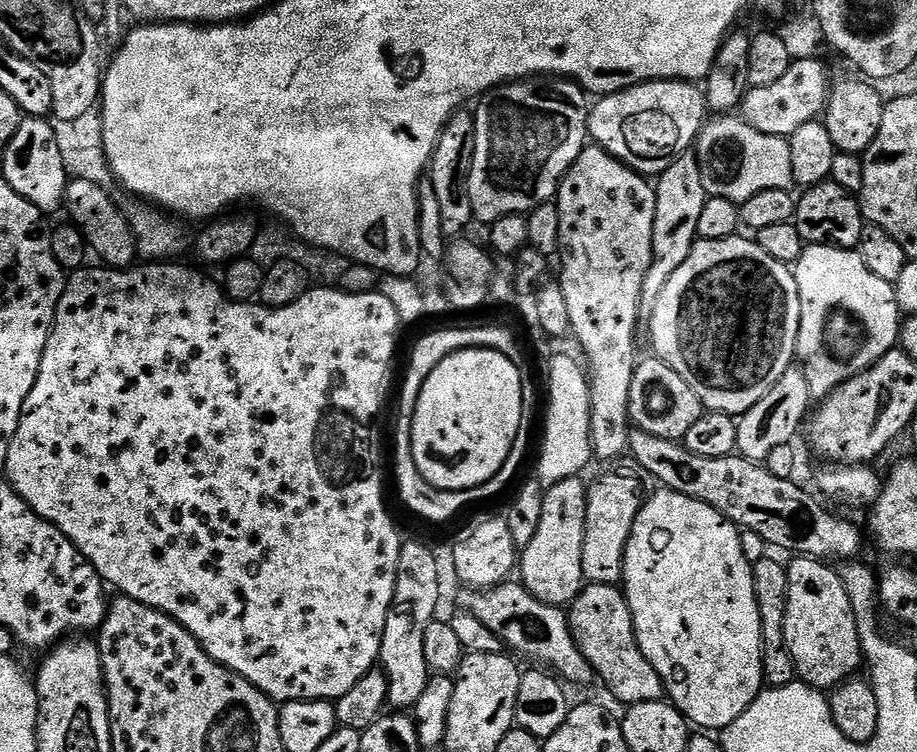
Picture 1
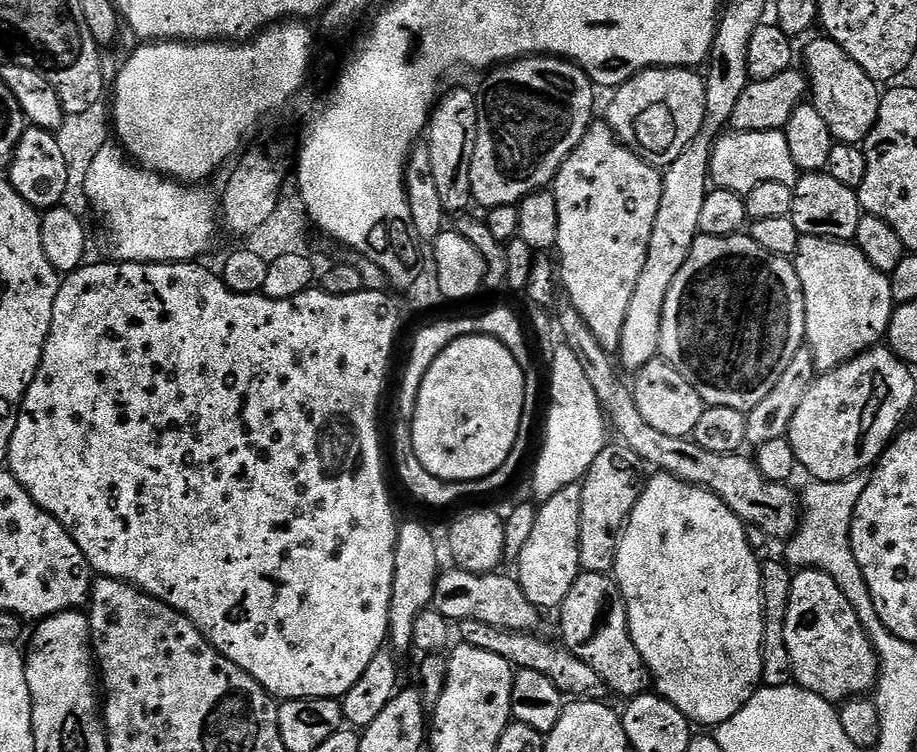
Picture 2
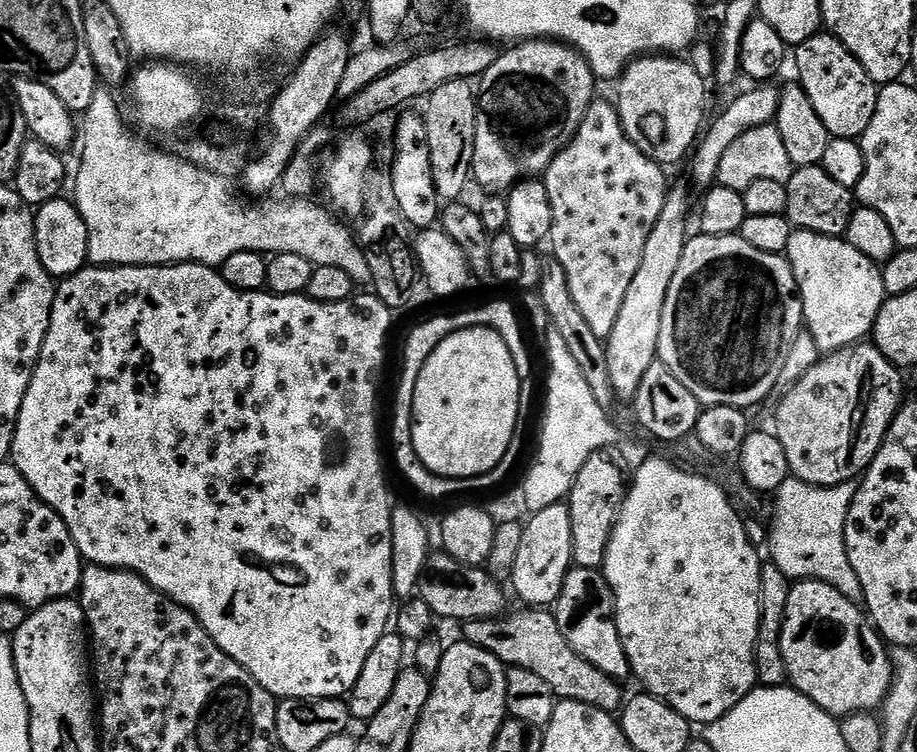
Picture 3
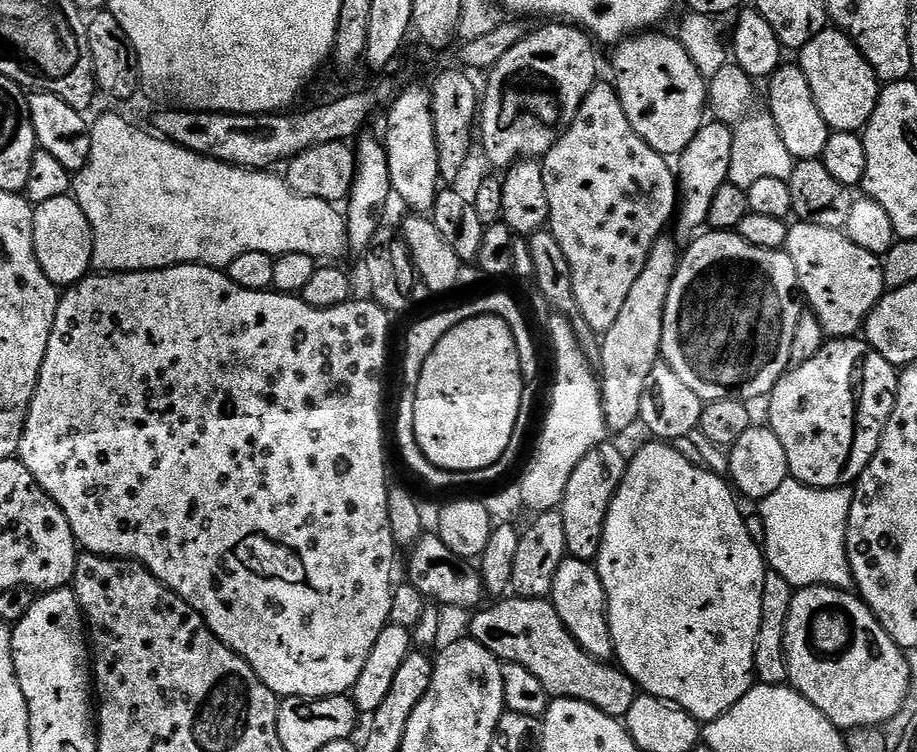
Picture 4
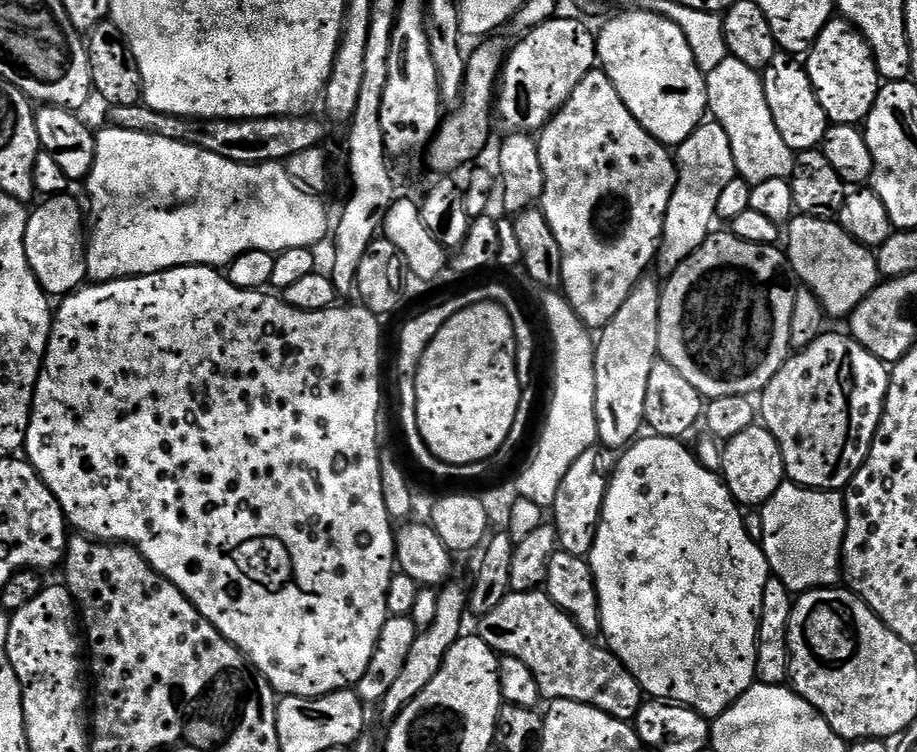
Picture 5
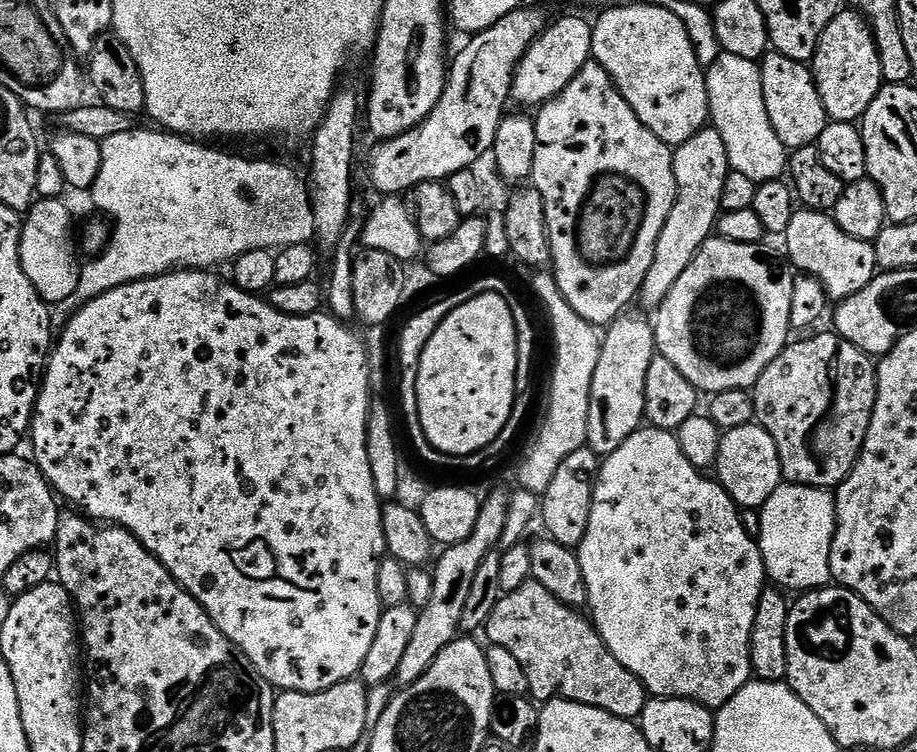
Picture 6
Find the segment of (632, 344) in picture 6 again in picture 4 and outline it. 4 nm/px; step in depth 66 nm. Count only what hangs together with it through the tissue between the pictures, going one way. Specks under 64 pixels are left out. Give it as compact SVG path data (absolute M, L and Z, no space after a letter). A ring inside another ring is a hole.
M666 234L656 240L646 267L634 282L617 321L610 330L603 333L600 340L598 368L603 412L607 429L611 433L622 432L639 421L643 387L662 354L660 346L665 300L680 257L679 249L676 250L673 241L675 239Z

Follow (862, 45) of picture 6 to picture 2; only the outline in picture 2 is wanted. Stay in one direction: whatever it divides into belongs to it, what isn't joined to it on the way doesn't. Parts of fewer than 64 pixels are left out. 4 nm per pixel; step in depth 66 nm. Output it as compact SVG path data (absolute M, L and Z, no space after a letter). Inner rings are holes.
M827 38L814 41L805 50L804 60L808 63L807 75L814 81L810 88L811 99L818 114L826 118L826 126L832 131L833 141L863 145L880 114L882 92L876 89L879 88L877 81L871 80L866 70L862 70L862 66L858 66L858 62L854 62L854 58L850 58L850 54L838 46L838 42Z

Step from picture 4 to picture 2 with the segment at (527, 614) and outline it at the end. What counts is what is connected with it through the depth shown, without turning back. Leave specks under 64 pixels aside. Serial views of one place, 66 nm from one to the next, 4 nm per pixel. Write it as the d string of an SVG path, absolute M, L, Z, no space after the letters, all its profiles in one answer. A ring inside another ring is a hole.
M465 620L460 628L462 628L461 639L465 643L475 646L476 649L489 650L491 653L498 654L506 658L513 667L536 670L538 673L546 674L560 687L561 692L569 697L588 698L596 694L596 691L601 691L600 675L563 646L555 648L552 643L536 637L536 634L507 632L477 620Z

